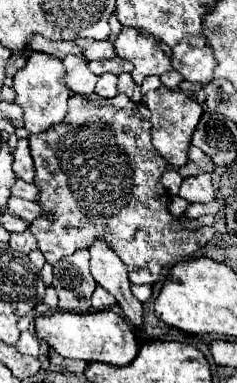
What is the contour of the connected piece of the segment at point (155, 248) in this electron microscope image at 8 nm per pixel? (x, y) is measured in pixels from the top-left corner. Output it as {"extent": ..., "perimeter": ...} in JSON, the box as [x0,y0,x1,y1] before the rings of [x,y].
{"extent":[28,94,216,284],"perimeter":[[[92,94],[92,96],[72,96],[72,98],[70,98],[70,106],[68,106],[68,114],[66,114],[66,118],[64,118],[58,126],[52,126],[52,128],[46,130],[46,132],[32,134],[32,136],[30,136],[30,150],[32,150],[32,158],[34,158],[34,164],[36,164],[34,184],[36,184],[39,189],[37,203],[46,210],[46,213],[52,213],[53,218],[52,220],[48,220],[46,216],[40,216],[40,218],[32,220],[32,224],[30,224],[28,228],[30,228],[30,232],[34,234],[34,238],[36,238],[36,242],[38,242],[38,250],[44,254],[44,258],[46,258],[48,264],[56,264],[58,260],[62,260],[64,256],[74,254],[76,250],[90,248],[94,240],[104,240],[104,242],[108,242],[108,244],[112,246],[112,250],[114,250],[114,252],[120,256],[120,260],[128,266],[128,276],[130,276],[130,282],[132,282],[132,284],[156,284],[156,282],[164,280],[164,274],[166,274],[174,264],[192,258],[202,246],[206,246],[206,244],[212,240],[212,236],[214,236],[214,232],[216,232],[212,226],[210,226],[210,228],[200,228],[200,230],[196,230],[196,232],[188,232],[188,230],[180,228],[180,226],[182,226],[180,218],[174,218],[174,216],[170,214],[170,210],[168,210],[170,196],[168,196],[166,188],[160,184],[160,178],[162,178],[162,174],[166,172],[168,164],[166,164],[166,160],[158,154],[158,150],[154,150],[154,146],[152,146],[152,140],[150,140],[150,128],[152,128],[152,126],[148,126],[148,116],[146,116],[146,114],[148,114],[148,110],[146,110],[142,104],[134,104],[130,98],[126,98],[126,96],[122,96],[122,94],[118,94],[118,96],[114,96],[114,98],[100,98],[100,96],[96,96],[96,94]]]}

